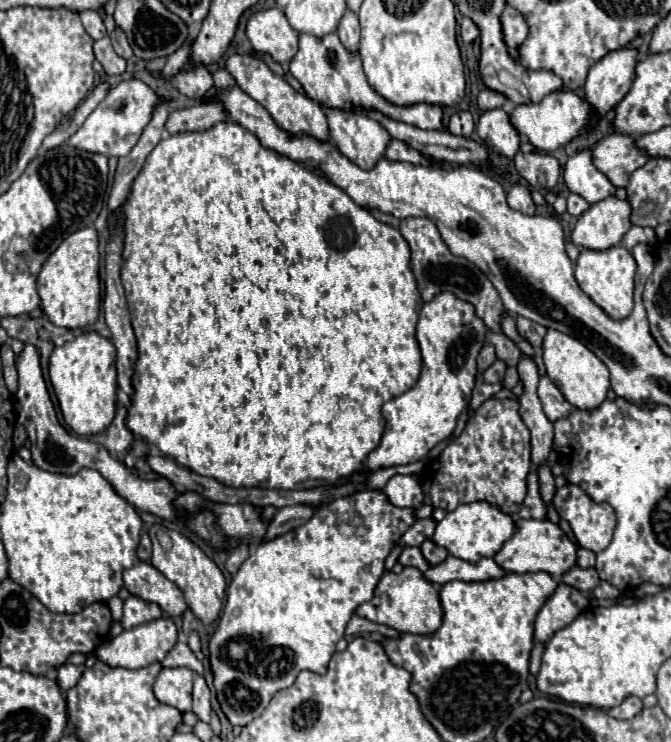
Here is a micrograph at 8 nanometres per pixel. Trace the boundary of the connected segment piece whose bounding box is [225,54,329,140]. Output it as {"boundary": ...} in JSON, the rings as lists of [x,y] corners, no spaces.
{"boundary":[[[231,54],[227,60],[225,60],[225,70],[235,78],[237,86],[245,92],[245,94],[251,94],[253,100],[257,100],[273,118],[275,122],[293,132],[293,134],[309,134],[317,140],[329,140],[329,128],[327,128],[327,120],[325,120],[325,114],[323,114],[323,108],[299,94],[297,90],[293,90],[289,86],[289,82],[285,82],[281,76],[277,76],[275,72],[271,72],[267,68],[267,64],[263,64],[261,60],[257,60],[255,56],[249,56],[249,54]]]}

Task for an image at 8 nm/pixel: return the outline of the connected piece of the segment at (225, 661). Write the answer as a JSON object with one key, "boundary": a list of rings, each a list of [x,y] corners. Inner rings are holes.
{"boundary":[[[359,490],[359,492],[353,492],[349,496],[335,498],[329,504],[323,504],[319,508],[319,512],[315,512],[315,516],[309,522],[305,522],[303,526],[299,526],[299,528],[295,528],[295,530],[291,530],[283,536],[277,536],[273,540],[263,540],[257,546],[257,550],[241,564],[241,568],[237,570],[237,574],[233,576],[233,580],[227,588],[227,604],[225,604],[223,614],[219,618],[217,630],[215,630],[215,634],[211,636],[211,642],[209,642],[209,660],[211,660],[211,668],[213,668],[213,684],[215,684],[215,690],[217,690],[217,700],[221,704],[221,710],[225,712],[225,716],[229,718],[229,722],[233,726],[245,726],[255,716],[261,716],[261,712],[269,704],[271,696],[277,690],[289,688],[295,682],[295,678],[301,670],[313,670],[313,672],[319,672],[319,674],[327,672],[327,664],[329,664],[329,660],[335,652],[335,644],[345,636],[345,626],[347,626],[349,618],[353,616],[353,612],[359,604],[371,600],[373,590],[375,590],[379,578],[385,572],[385,558],[389,556],[389,552],[397,544],[397,540],[405,534],[405,530],[409,526],[413,526],[415,520],[417,518],[415,518],[413,508],[395,508],[381,490]]]}

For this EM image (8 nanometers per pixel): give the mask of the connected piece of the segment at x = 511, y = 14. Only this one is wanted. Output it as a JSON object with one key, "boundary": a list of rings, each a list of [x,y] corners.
{"boundary":[[[505,6],[505,10],[501,12],[501,28],[503,40],[509,50],[517,50],[519,44],[523,44],[523,40],[527,38],[527,24],[523,16],[519,16],[519,12],[515,12],[515,8],[511,6]]]}

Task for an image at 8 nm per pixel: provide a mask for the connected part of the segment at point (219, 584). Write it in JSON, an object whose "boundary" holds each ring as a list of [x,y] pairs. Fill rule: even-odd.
{"boundary":[[[173,532],[171,550],[163,550],[163,546],[159,542],[153,542],[151,564],[183,590],[185,600],[199,622],[203,622],[207,626],[219,618],[219,612],[221,612],[223,600],[225,600],[225,576],[217,568],[217,564],[211,558],[207,558],[207,554],[197,544],[193,544],[181,532]]]}

